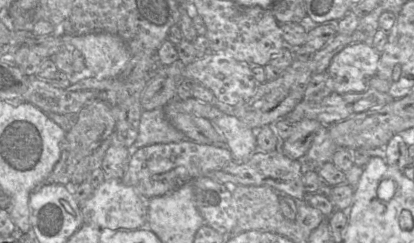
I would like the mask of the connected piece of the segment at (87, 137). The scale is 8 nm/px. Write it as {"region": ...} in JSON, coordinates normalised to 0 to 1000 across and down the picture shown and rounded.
{"region":[[[242,412],[210,424],[186,469],[186,498],[179,519],[159,543],[145,654],[109,741],[109,753],[145,757],[152,765],[167,761],[171,720],[186,675],[198,654],[217,642],[275,539],[278,490],[268,440],[256,420]]]}

